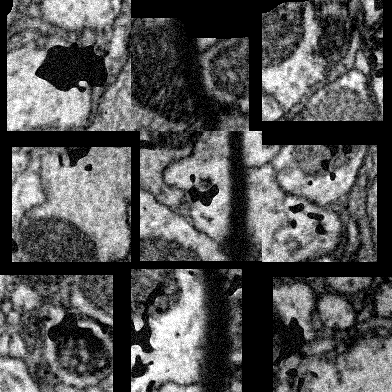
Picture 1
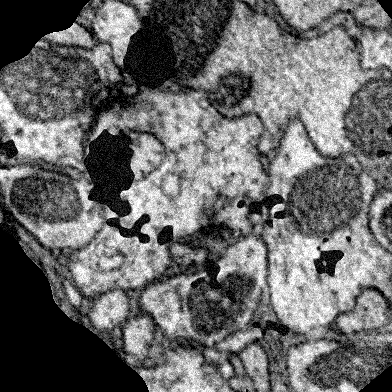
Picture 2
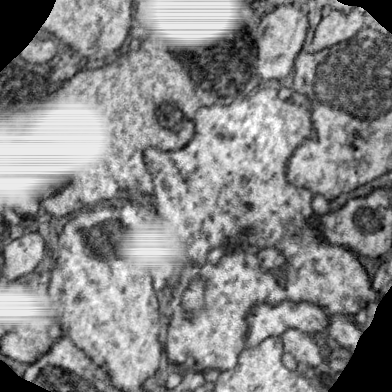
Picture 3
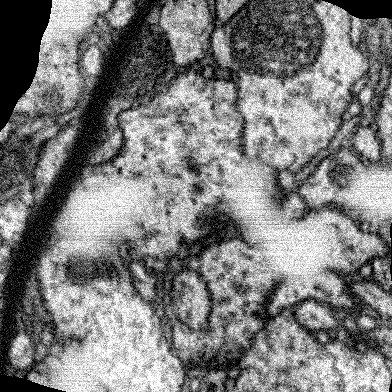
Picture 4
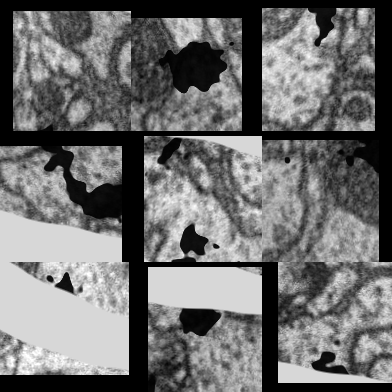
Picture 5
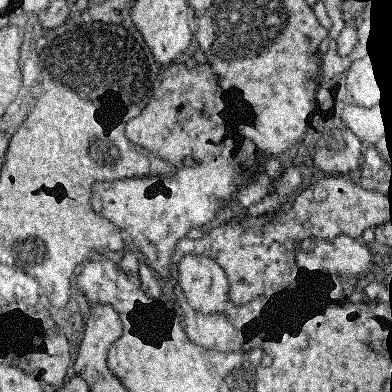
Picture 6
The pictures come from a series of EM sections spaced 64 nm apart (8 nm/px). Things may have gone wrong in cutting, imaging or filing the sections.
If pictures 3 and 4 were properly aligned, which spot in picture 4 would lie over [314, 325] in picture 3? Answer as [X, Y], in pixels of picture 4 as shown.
[321, 288]

